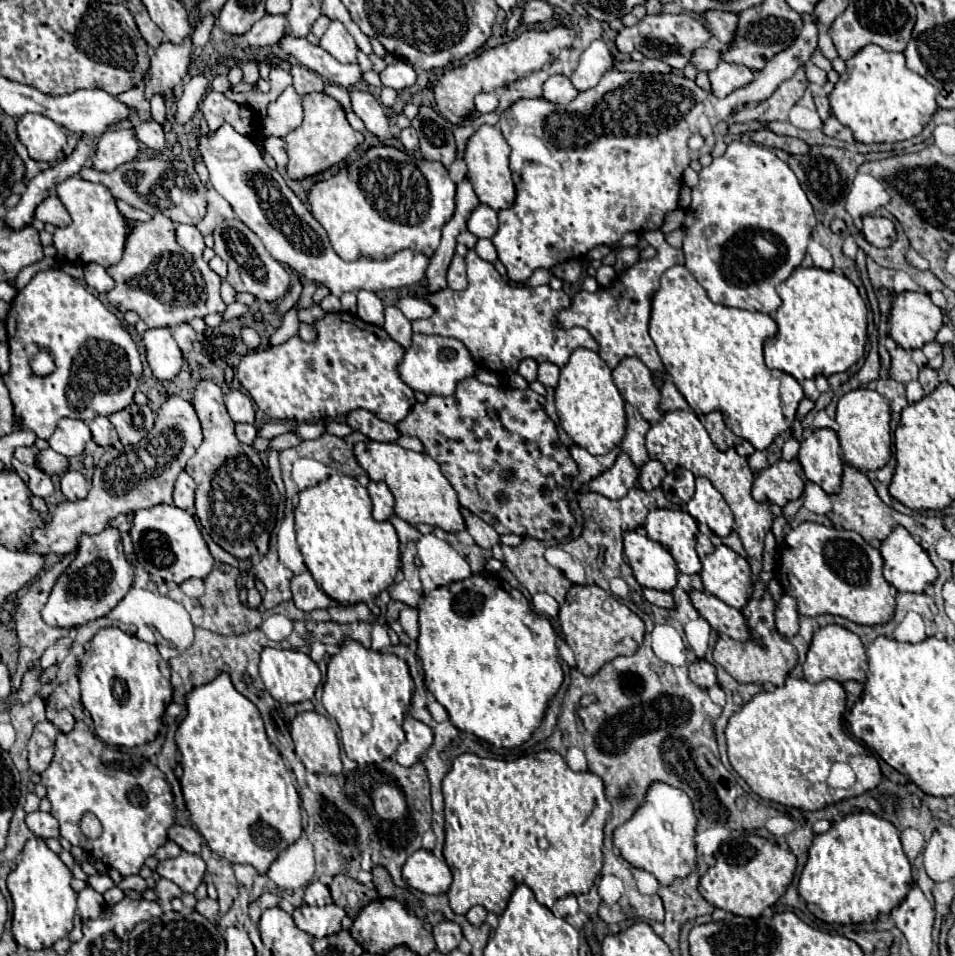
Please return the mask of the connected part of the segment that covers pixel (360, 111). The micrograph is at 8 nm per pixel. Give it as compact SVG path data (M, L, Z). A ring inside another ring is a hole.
M350 89L350 101L352 101L352 111L364 121L370 133L374 133L380 141L392 137L384 107L380 107L380 103L372 97L372 93L362 89Z

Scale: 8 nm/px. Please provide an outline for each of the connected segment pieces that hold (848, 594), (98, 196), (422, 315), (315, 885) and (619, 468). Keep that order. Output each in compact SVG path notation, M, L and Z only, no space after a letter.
M806 521L790 529L780 555L778 578L784 591L798 601L802 615L816 617L830 613L860 625L888 623L894 617L896 603L882 575L880 551L870 547L856 531Z
M80 175L62 181L56 189L60 201L72 217L68 227L54 231L54 247L56 259L66 263L98 263L102 267L110 267L122 259L124 241L128 235L128 227L120 211L116 209L114 197L102 183L90 183L80 179Z
M404 297L398 301L398 309L410 319L428 319L428 315L432 315L432 303L424 303L424 299L412 299L412 297Z
M312 881L304 891L304 903L320 907L332 903L332 895L328 891L328 885L324 885L322 881Z
M620 453L616 463L608 471L600 473L596 479L590 479L584 485L584 489L592 493L600 493L608 499L620 499L632 487L636 487L636 481L638 481L638 469L632 465L626 453Z

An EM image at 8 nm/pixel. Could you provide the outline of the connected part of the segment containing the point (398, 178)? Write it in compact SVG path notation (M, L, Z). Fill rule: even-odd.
M372 145L330 179L316 181L306 199L308 209L326 229L334 251L342 259L352 261L360 259L360 255L368 255L368 259L388 259L388 255L402 249L416 249L430 257L440 245L444 223L448 223L456 211L456 183L450 179L448 169L442 163L408 155L392 145Z

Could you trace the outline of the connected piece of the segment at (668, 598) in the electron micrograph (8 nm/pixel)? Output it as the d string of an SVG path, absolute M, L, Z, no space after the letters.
M644 587L644 589L642 589L642 595L644 595L646 601L650 601L650 603L654 603L654 605L658 605L658 607L664 607L664 609L672 609L672 607L674 607L674 599L672 599L672 595L666 593L666 591L658 591L658 589L648 589L648 587Z

